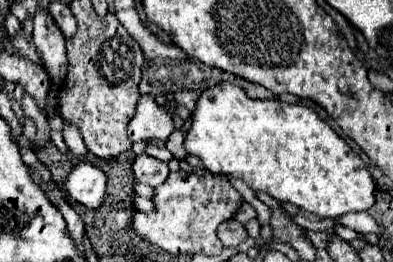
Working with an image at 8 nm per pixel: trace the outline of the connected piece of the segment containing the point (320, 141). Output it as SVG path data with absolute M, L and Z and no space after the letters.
M228 82L202 92L184 146L190 154L202 158L212 174L240 178L254 192L260 190L280 202L292 202L320 218L340 218L348 212L362 212L376 202L376 182L364 160L312 108L284 104L280 100L252 100L240 86Z

